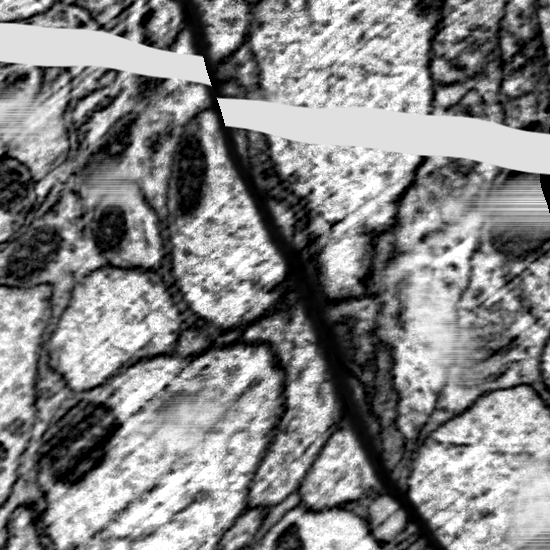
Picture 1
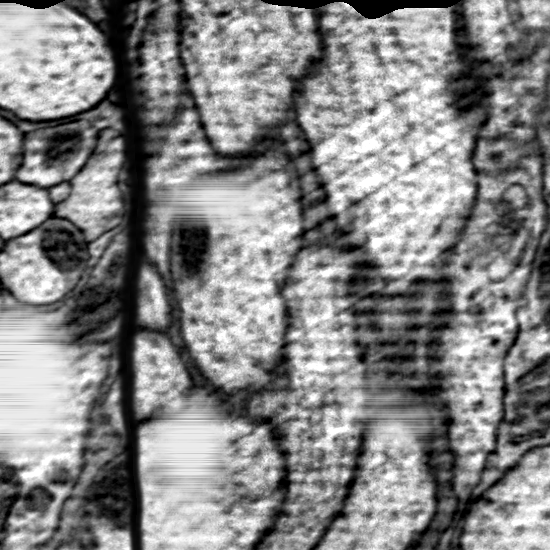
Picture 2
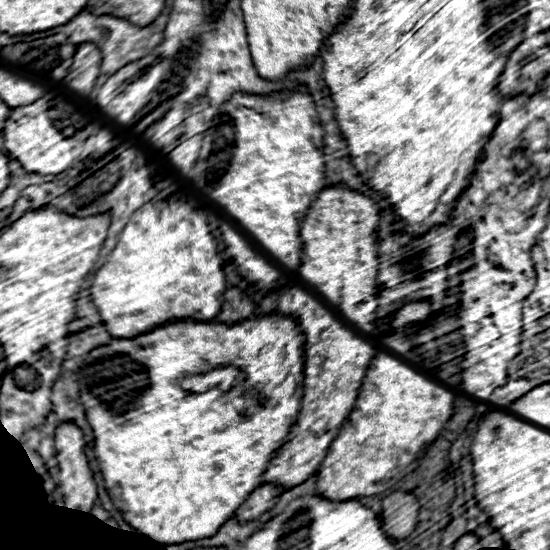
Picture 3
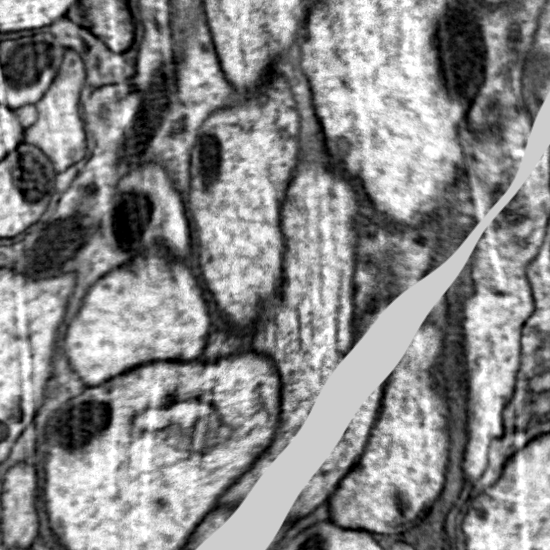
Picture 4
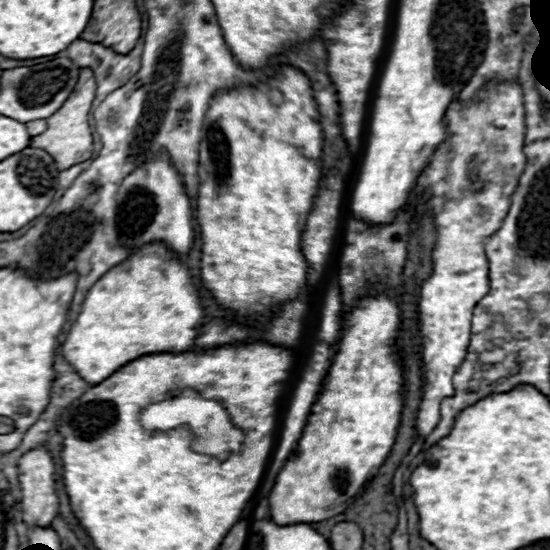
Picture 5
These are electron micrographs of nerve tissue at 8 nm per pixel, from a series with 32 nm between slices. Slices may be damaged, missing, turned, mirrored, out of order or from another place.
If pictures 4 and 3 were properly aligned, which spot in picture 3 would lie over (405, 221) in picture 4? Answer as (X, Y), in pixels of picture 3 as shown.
(427, 217)

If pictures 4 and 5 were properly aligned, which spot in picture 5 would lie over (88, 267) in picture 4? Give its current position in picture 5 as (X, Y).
(88, 268)

